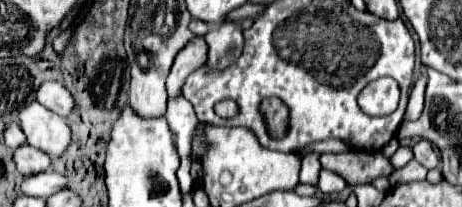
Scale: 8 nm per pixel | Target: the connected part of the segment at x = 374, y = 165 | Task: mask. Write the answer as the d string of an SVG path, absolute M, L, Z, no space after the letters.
M351 151L351 153L341 153L341 155L321 155L319 161L321 161L323 169L331 169L331 171L341 173L341 177L349 185L369 183L375 177L393 173L389 159L381 151L377 151L377 153Z

